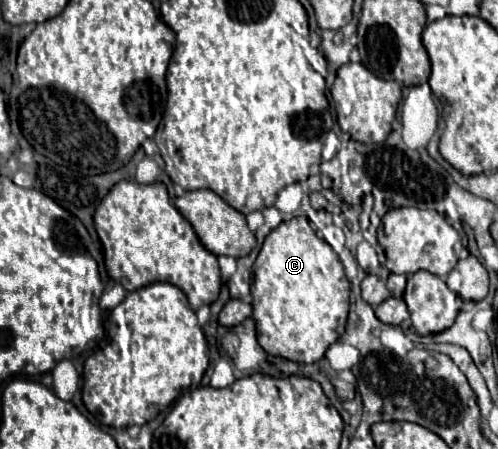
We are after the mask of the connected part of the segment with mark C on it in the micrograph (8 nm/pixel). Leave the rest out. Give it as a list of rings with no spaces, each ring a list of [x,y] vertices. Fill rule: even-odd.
[[[305,216],[281,222],[271,230],[253,264],[253,320],[257,324],[257,340],[267,354],[287,358],[291,362],[313,364],[325,356],[325,350],[341,338],[349,314],[349,280],[335,250],[313,232]]]

